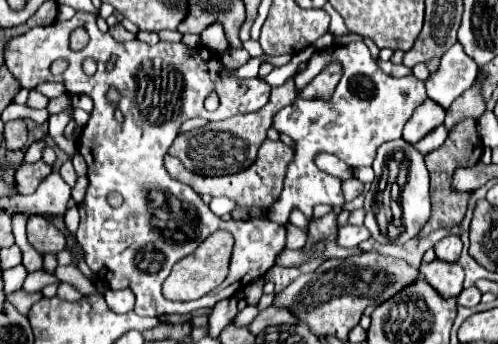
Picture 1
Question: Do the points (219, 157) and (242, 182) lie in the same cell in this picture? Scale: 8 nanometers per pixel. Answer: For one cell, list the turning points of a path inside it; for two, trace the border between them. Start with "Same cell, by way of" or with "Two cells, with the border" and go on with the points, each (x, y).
Two cells, with the border (167, 154), (177, 157), (188, 171), (198, 175), (210, 177), (231, 175), (248, 169), (256, 160), (258, 149), (267, 139)

